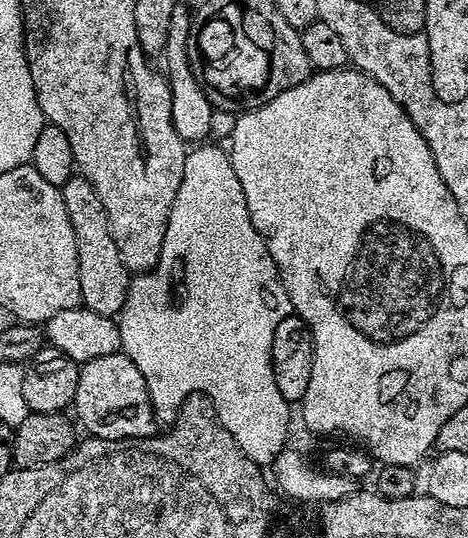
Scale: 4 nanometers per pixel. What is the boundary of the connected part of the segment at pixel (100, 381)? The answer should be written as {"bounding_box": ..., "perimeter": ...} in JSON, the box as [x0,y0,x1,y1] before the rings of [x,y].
{"bounding_box":[72,352,160,440],"perimeter":[[[121,352],[81,363],[72,410],[78,413],[77,421],[80,426],[82,421],[86,432],[104,440],[152,438],[160,430],[144,376],[140,376],[134,361]]]}

